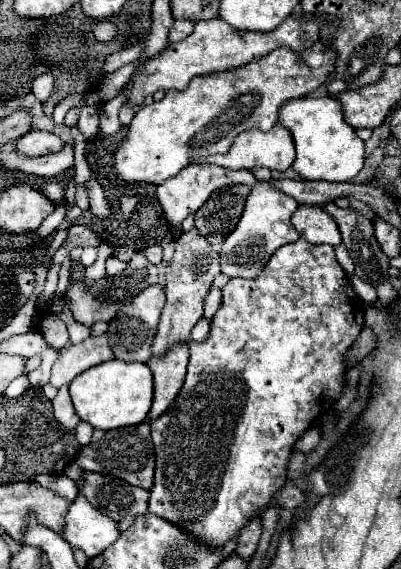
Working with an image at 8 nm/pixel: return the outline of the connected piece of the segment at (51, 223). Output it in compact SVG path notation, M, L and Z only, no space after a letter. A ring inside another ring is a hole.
M62 202L62 204L58 204L58 208L42 222L42 226L34 232L36 234L36 238L40 238L40 240L44 240L44 238L48 238L60 224L62 224L62 220L64 220L64 210L66 210L66 202Z

